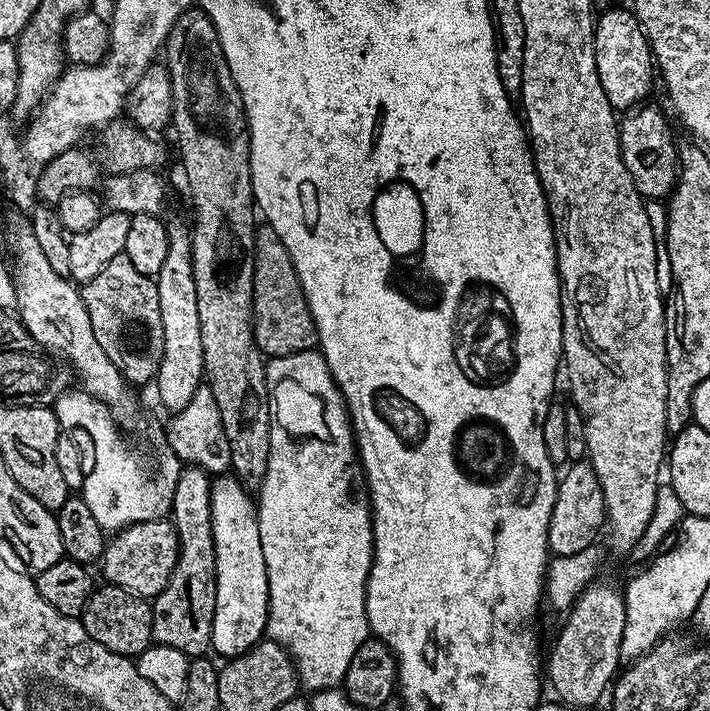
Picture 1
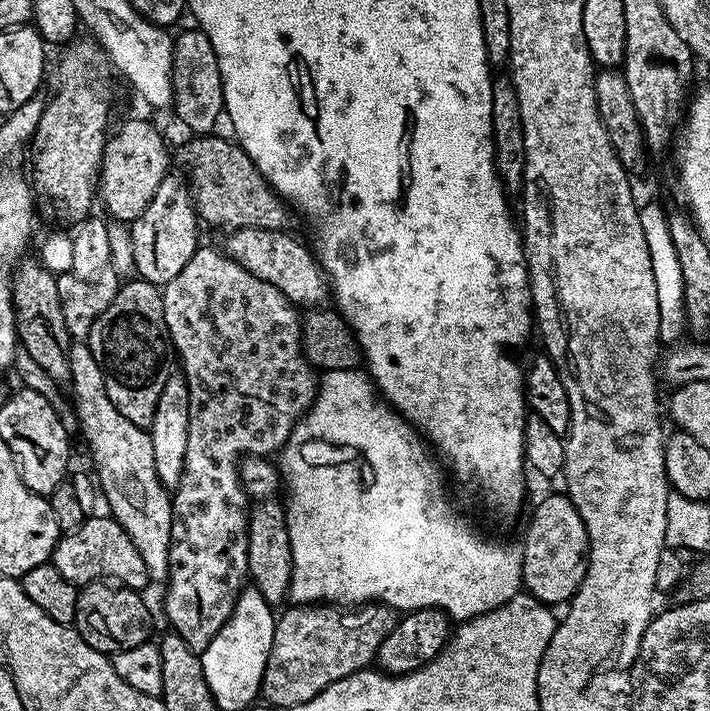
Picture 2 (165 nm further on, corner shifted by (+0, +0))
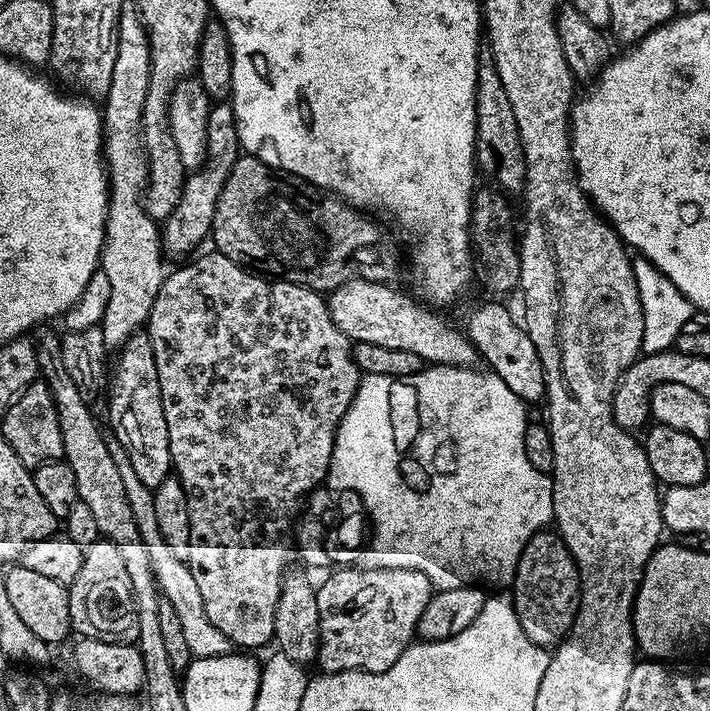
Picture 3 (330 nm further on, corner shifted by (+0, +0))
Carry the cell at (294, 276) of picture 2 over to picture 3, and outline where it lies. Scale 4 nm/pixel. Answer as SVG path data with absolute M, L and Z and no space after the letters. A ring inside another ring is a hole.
M351 280L327 293L328 309L334 326L338 326L338 330L342 330L342 334L346 334L349 340L356 344L374 342L374 346L390 346L390 350L413 352L420 356L421 361L427 362L429 365L445 364L455 368L471 368L477 363L475 361L478 360L476 345L461 329L459 332L454 325L447 324L432 312L427 312L426 309L415 304L410 297L392 287L396 286L391 283L379 284L369 280Z

